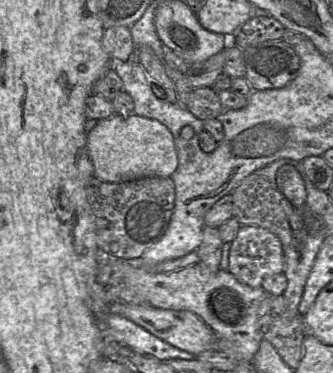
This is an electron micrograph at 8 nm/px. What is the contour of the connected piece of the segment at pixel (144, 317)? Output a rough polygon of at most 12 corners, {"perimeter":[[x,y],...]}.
{"perimeter":[[111,303],[159,339],[196,357],[217,335],[188,310]]}

